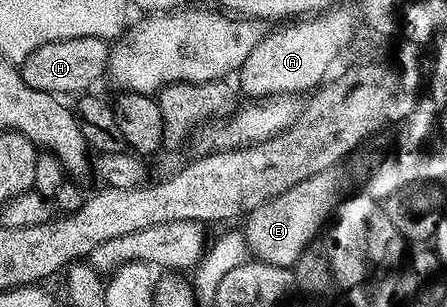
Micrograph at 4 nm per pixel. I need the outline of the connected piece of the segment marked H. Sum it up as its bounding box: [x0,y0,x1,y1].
[20,37,109,95]

